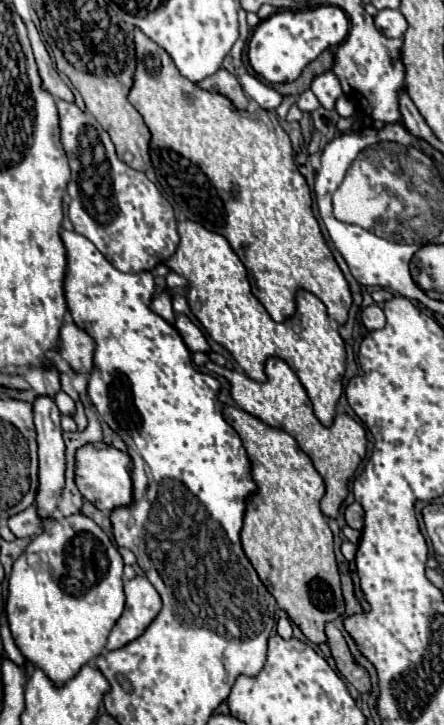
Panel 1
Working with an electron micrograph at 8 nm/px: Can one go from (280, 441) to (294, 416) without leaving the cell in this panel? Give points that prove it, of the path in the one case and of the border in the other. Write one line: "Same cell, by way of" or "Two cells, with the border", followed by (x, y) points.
Two cells, with the border (237, 407), (259, 418), (264, 424), (272, 428), (284, 429), (284, 432), (290, 434), (298, 443), (298, 446), (310, 457), (314, 468), (322, 477)

